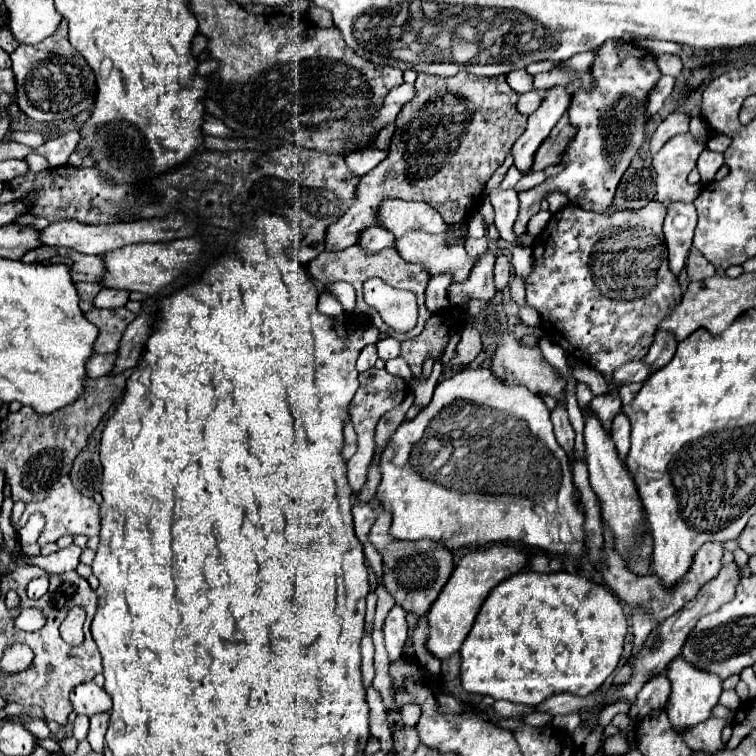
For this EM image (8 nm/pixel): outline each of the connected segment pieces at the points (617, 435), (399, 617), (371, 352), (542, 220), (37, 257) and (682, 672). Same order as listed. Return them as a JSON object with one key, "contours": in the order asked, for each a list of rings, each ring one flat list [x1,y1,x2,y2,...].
{"contours":[[[619,410,617,416,613,418,613,424,611,424,611,436,615,440,615,446,617,446,617,452,619,452,621,460,625,460,625,456,629,452,629,434,631,434,629,418,623,410]],[[395,604,385,622,383,622,383,638,385,638,385,646,387,646,387,654,389,654,389,664,393,664,399,656,401,656,401,648,407,640,407,622,405,622,405,610]],[[373,344,365,346,357,358,357,372,367,372,369,368,373,368,375,360,377,360,377,348]],[[537,212,531,220,529,220,529,226,527,226,527,232,529,234,533,234,533,236,539,236,539,232,547,226,547,222,549,222,549,218,551,218,551,212]],[[41,246,41,248,37,248,37,250,27,252,21,260,23,260,23,262,45,262,49,256,53,256,51,252,53,252,53,248,45,248,45,246]],[[683,656,673,658,665,670,667,670,665,674,671,682,671,696,669,696,667,706,665,706,669,720,671,720,671,726,677,730,683,730,683,728,689,728,689,726,695,726,695,724,707,720,711,716,711,708,717,704,717,700,721,696,723,680,719,676,713,676,707,670,695,668]]]}

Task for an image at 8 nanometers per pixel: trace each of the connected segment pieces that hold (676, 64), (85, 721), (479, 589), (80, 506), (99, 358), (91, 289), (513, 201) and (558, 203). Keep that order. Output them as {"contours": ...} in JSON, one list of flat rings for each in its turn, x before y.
{"contours":[[[657,56,659,60,659,70,663,74,669,74,673,78,679,78,683,72,683,62,679,60,679,56]],[[77,716,75,724,73,724,73,738,77,738,81,742,87,738,87,732,89,732,89,718]],[[493,544,485,550,475,550,471,554,465,554,455,566,453,576,449,578,449,582,445,584,445,588,441,590,441,594,437,596,437,600,433,602,433,606,429,608,425,616,427,626,429,626,429,636,425,640,427,650,439,660,445,660,453,656,455,652,459,652,491,588,495,588,507,576,521,572,525,564,527,564,527,554,523,550,513,548,513,546,503,546,503,544]],[[65,476,65,478,61,478,59,482,53,484,47,500,43,500,43,502,39,502,39,504,27,504,27,508,25,508,25,512,23,512,21,520,19,520,19,526,27,524,27,520,29,520,29,516,31,516,33,512,41,512,41,514,45,516,45,528,43,528,43,532,41,532,41,536,39,536,39,546,45,546,45,544,49,544,49,542,57,542,57,540,59,540,61,536,65,536,65,534,71,534,71,536,75,536,75,534,97,536,99,530,101,530,99,504,97,504,93,498,87,498,87,496,79,494,79,492,73,488,69,476]],[[117,352,115,354,97,354,95,358,91,358,91,362,87,362,89,378,101,378,107,372,111,372,115,368,115,360,117,360]],[[77,282,77,292,79,292,79,298,81,298,79,306,81,306,83,312,89,312,89,310,95,308,93,300,95,300,99,290,101,290,101,286,97,282,95,284,91,284,91,282]],[[498,185,488,198,495,208,495,226,501,238,513,246,519,246,518,237,511,230,519,210,518,193,515,190,501,190,501,186]],[[553,192,553,194,547,194,547,198,545,198,547,202,549,202,549,210,555,214,561,206,567,206,567,196,565,194,557,194,557,192]]]}

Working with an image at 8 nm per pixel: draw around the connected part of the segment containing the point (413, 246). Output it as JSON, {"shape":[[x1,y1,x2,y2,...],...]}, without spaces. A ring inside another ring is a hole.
{"shape":[[387,198,381,202,381,206,377,210,377,220,383,228,387,228,395,236,395,248,403,260,423,264,433,276,449,272,455,282,463,282,469,276,469,272,475,264,475,258,469,258,465,254,463,240,457,240,451,246,445,242,447,224,439,216,439,212,433,210,429,204]]}

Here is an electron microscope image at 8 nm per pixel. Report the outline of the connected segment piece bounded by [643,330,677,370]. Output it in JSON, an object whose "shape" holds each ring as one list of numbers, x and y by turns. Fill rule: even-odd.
{"shape":[[657,330,655,340,653,340,653,344,643,360,647,360,647,364,655,364,655,370,657,370,657,368,663,368,673,358,675,350,677,350,675,336,671,332]]}

